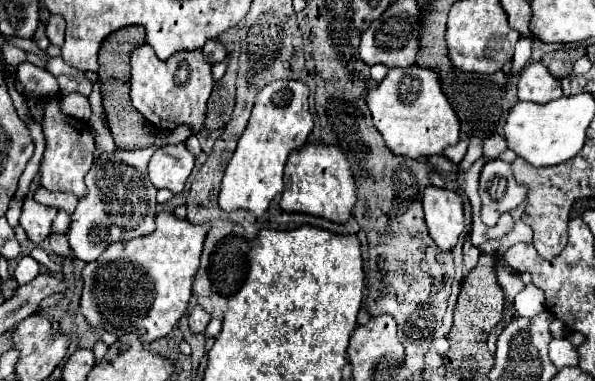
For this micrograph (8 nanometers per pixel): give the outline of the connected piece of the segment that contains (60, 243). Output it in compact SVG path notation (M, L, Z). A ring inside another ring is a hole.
M51 234L51 236L49 236L49 240L51 240L51 250L53 250L55 254L69 256L69 258L73 258L73 260L75 260L75 254L73 254L73 250L71 250L69 242L67 242L67 236L57 236L57 234Z

